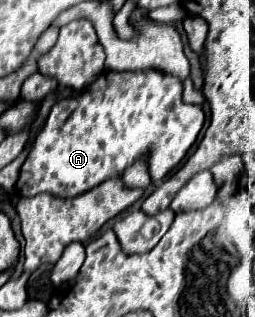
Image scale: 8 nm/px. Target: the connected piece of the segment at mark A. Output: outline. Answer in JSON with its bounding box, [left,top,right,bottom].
[17,70,205,198]

